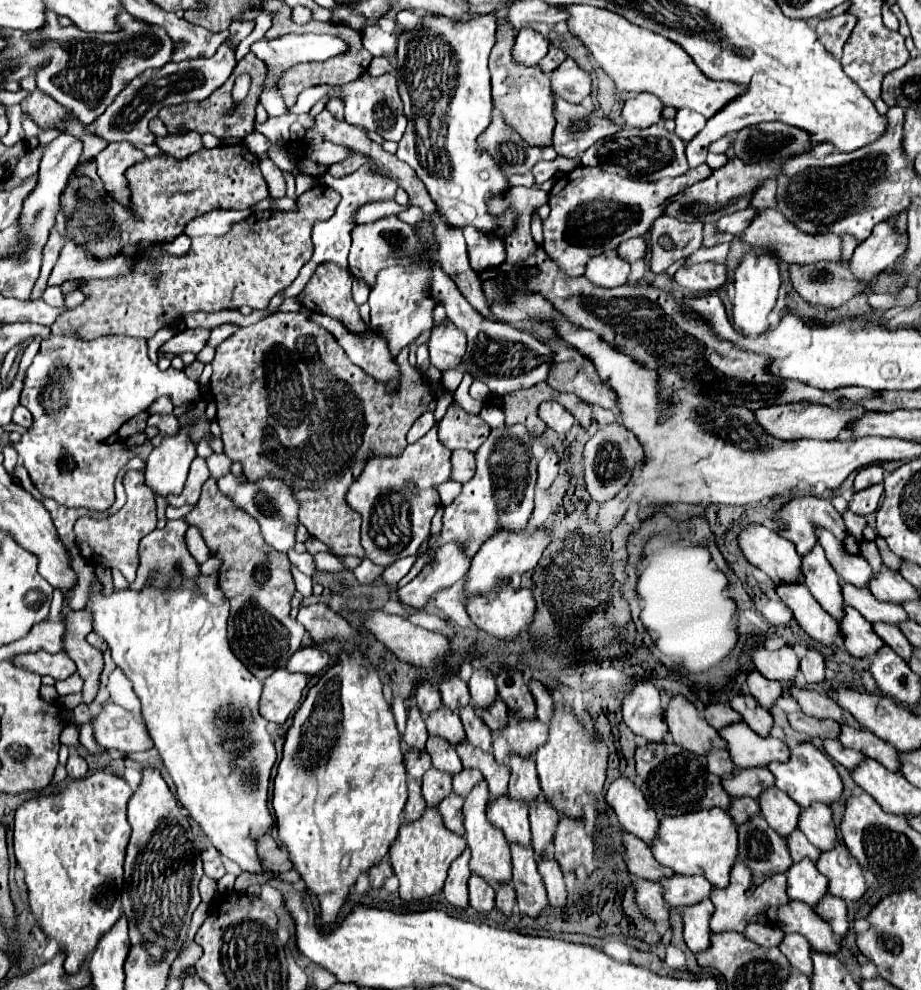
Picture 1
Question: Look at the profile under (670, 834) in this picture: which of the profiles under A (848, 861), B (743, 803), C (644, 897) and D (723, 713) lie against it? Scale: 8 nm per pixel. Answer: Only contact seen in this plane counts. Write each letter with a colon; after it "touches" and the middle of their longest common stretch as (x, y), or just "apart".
A: apart
B: touches (731, 817)
C: apart
D: apart

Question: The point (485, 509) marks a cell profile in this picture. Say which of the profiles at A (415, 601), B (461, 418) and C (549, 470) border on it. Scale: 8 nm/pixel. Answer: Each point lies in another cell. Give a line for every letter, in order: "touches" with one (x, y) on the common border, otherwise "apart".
A: touches (446, 544)
B: touches (484, 440)
C: touches (536, 476)

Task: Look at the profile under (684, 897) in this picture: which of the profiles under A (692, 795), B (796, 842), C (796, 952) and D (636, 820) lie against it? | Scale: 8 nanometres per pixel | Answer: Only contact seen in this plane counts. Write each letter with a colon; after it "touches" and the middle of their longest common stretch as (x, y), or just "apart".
A: apart
B: apart
C: apart
D: apart

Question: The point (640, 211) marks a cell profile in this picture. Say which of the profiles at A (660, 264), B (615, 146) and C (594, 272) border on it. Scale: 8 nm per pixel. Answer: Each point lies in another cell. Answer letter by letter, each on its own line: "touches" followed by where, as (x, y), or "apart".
A: touches (653, 221)
B: touches (632, 178)
C: touches (594, 256)

